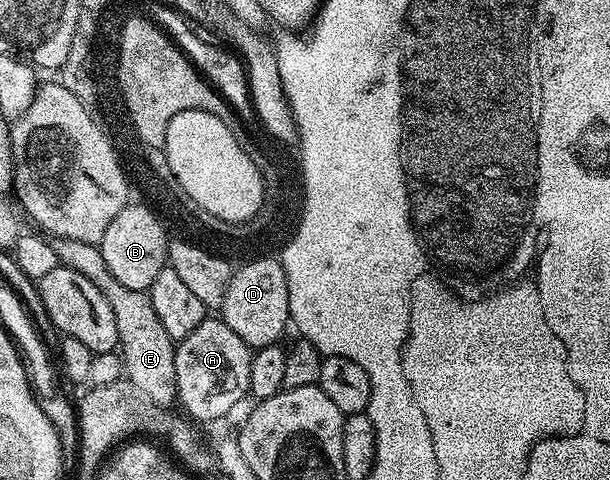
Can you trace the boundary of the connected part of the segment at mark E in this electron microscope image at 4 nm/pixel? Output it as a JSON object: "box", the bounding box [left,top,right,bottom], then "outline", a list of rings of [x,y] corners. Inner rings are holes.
{"box":[53,239,176,407],"outline":[[[54,239],[53,245],[60,263],[85,276],[97,286],[109,302],[113,316],[117,320],[118,353],[123,363],[123,374],[126,381],[134,384],[153,404],[170,407],[176,401],[175,393],[175,348],[176,343],[165,332],[161,320],[157,320],[157,312],[153,312],[153,300],[145,290],[125,288],[125,284],[117,284],[105,268],[105,260],[101,256],[98,245],[81,244],[79,240]]]}

